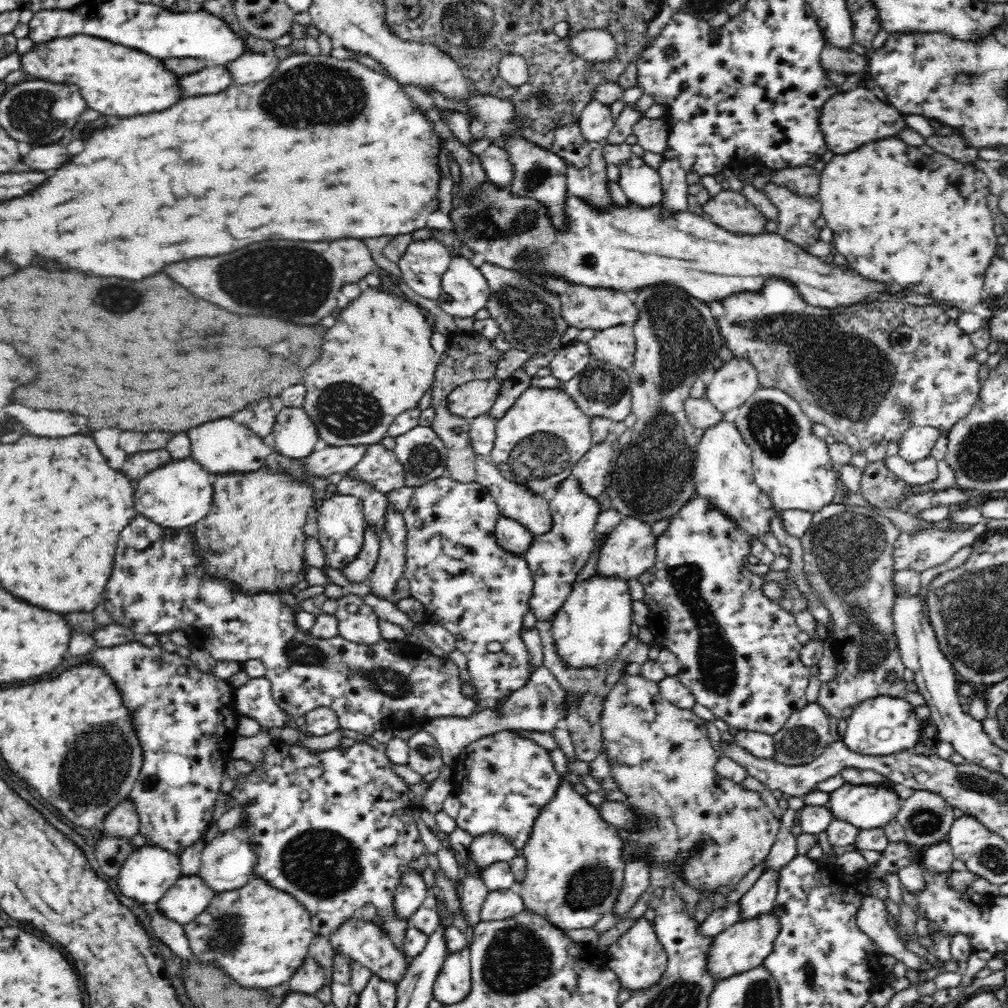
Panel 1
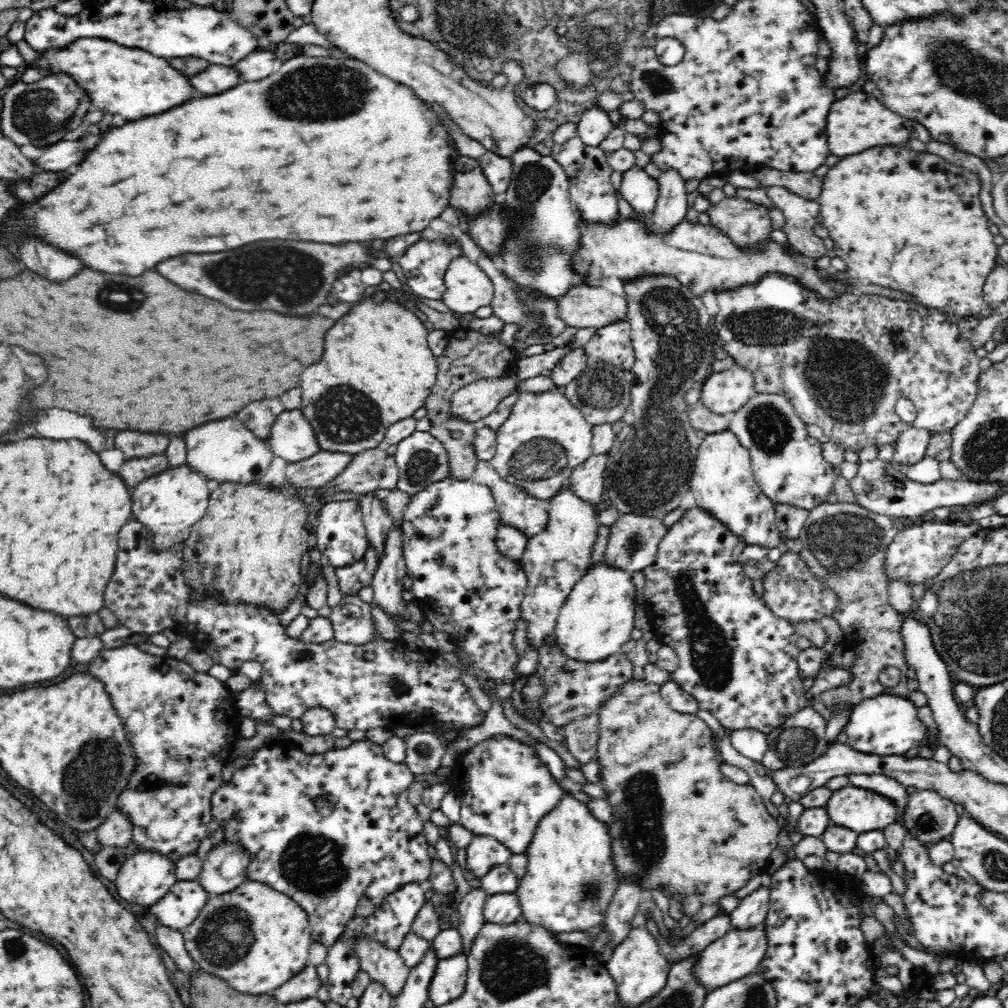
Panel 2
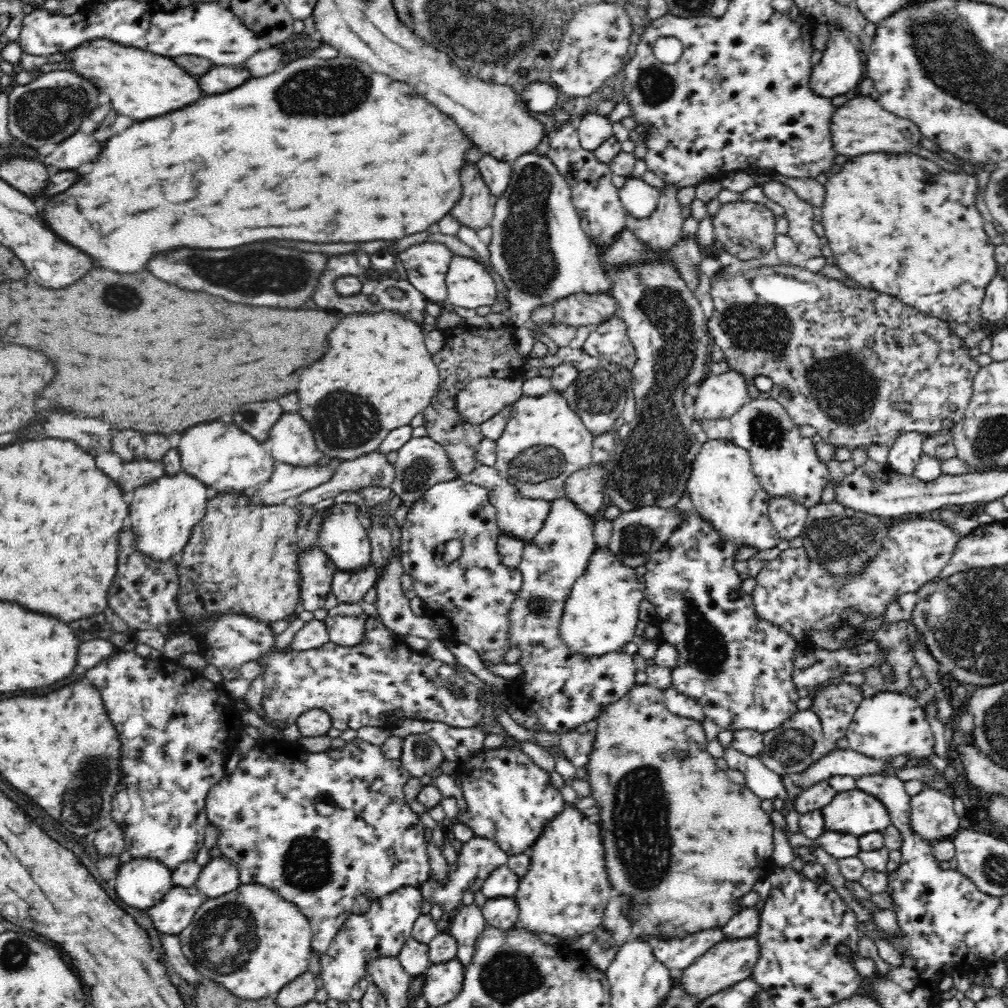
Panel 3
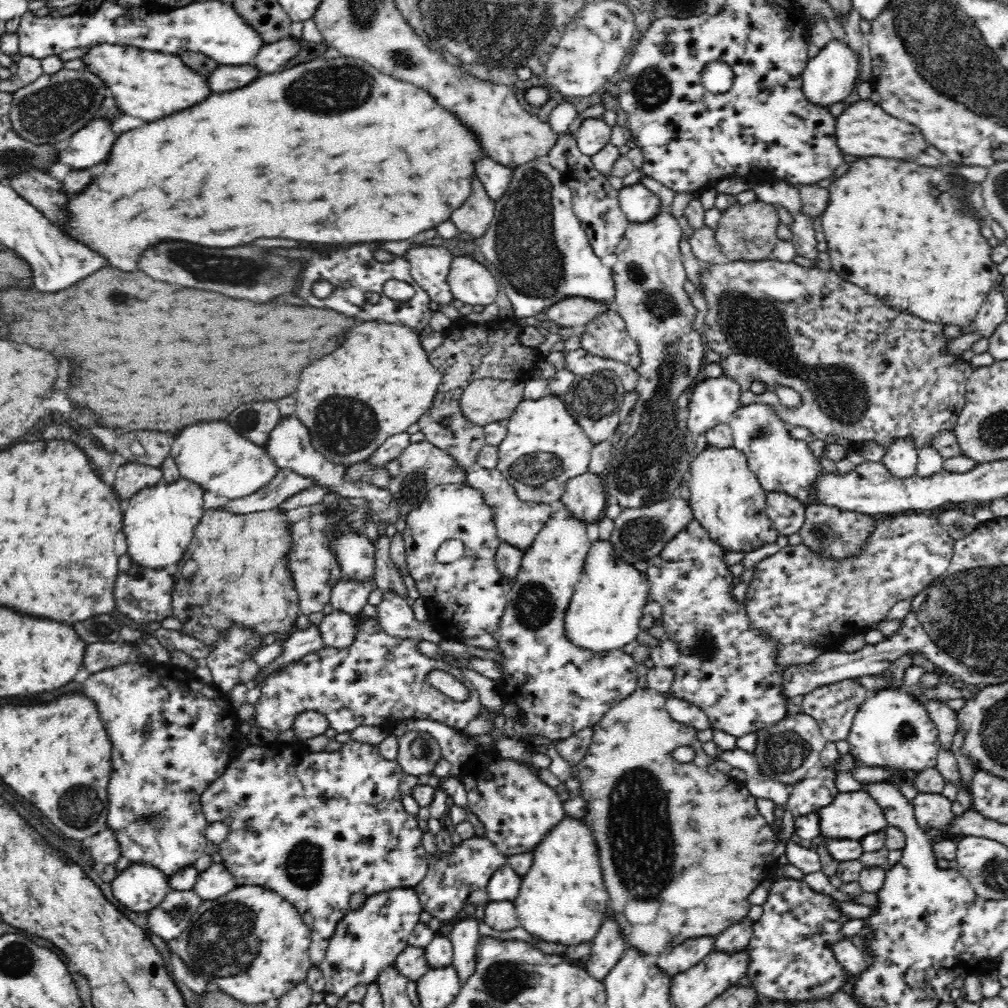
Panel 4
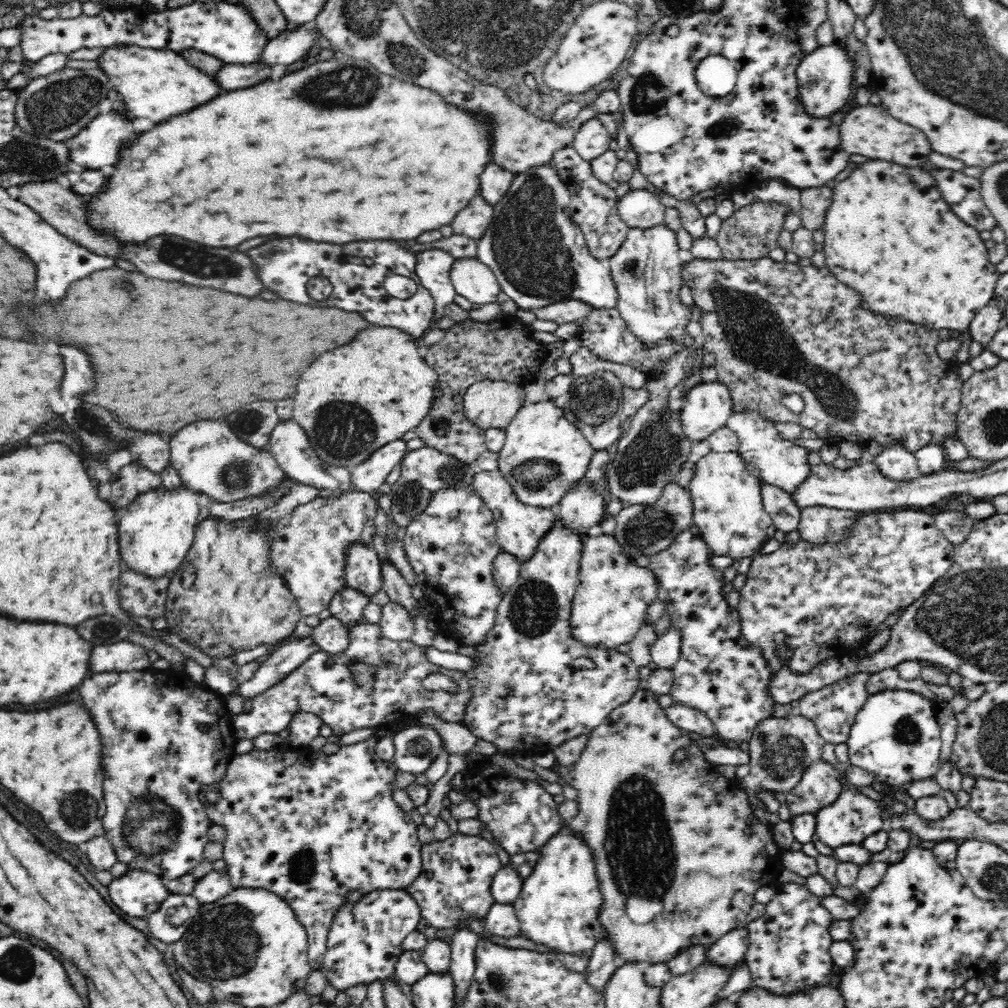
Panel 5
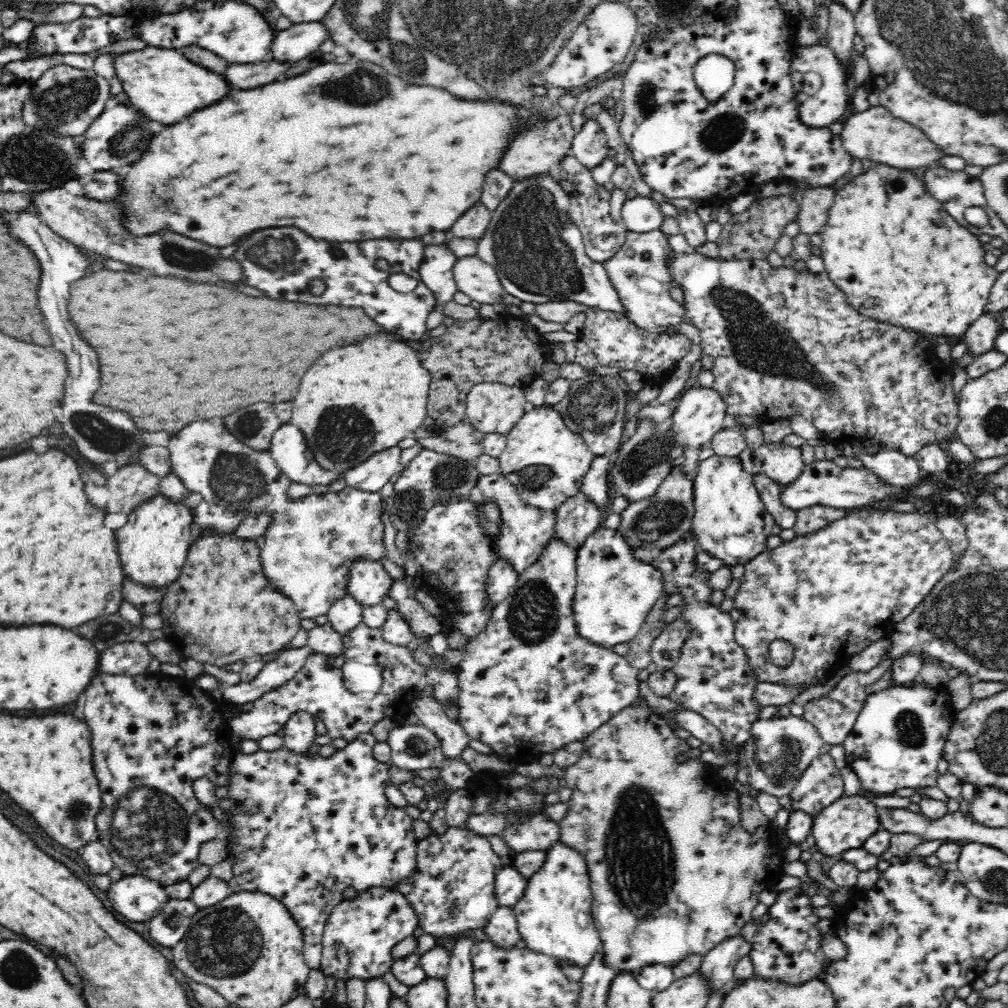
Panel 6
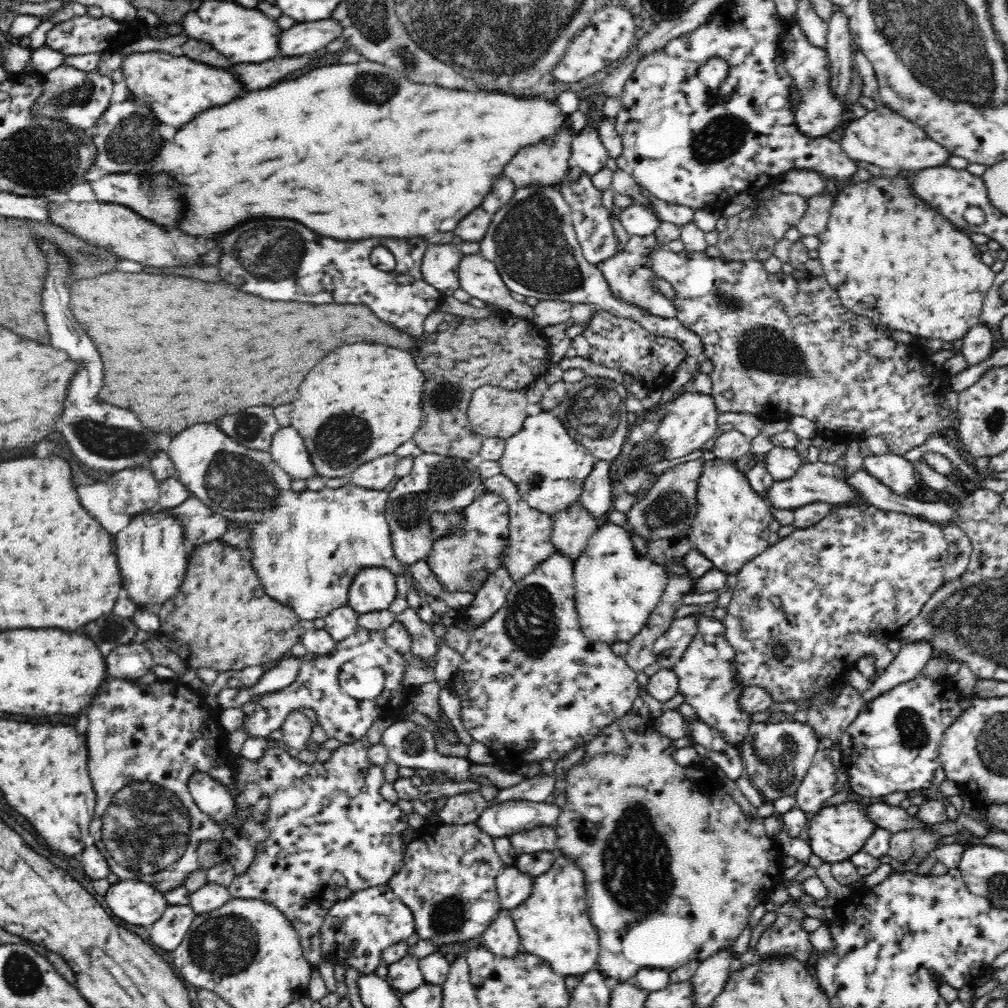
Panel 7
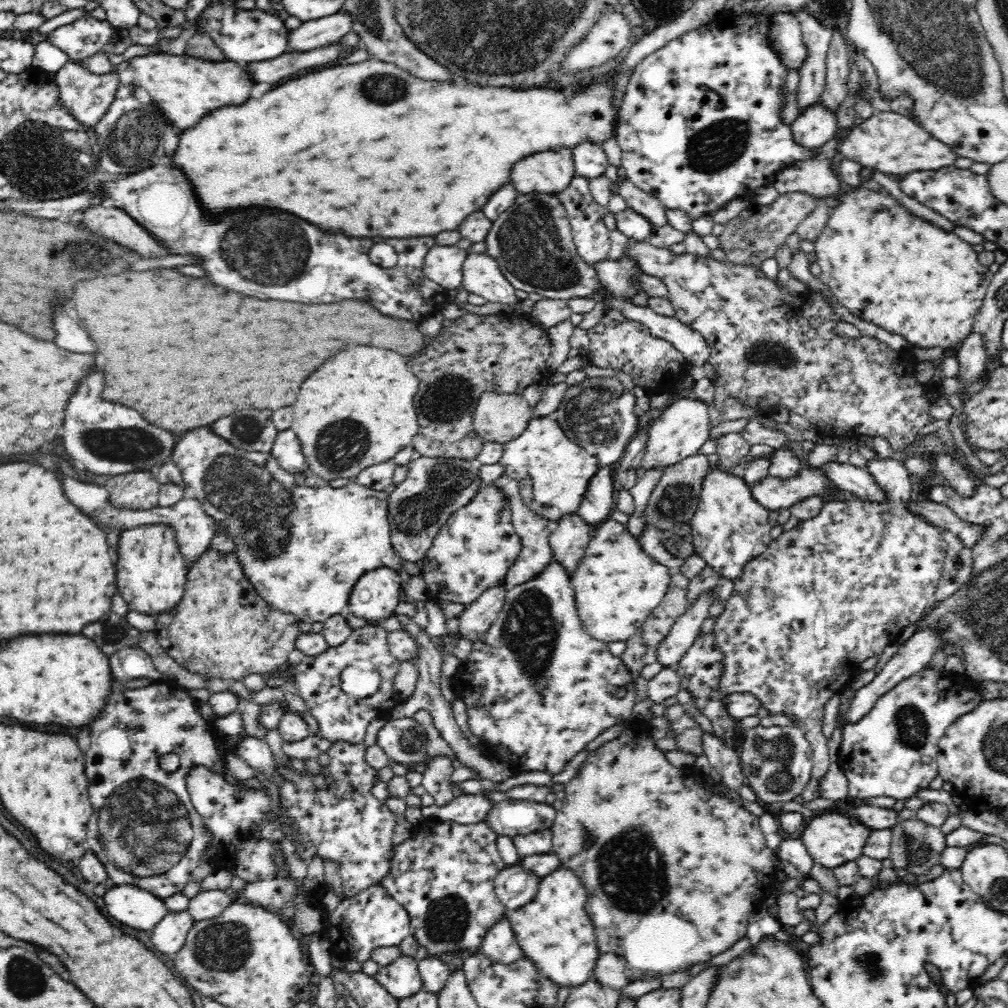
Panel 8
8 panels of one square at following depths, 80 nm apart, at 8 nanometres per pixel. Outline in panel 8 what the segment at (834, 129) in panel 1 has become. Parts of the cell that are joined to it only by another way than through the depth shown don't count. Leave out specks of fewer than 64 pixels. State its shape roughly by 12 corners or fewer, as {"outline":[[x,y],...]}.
{"outline":[[878,112],[839,157],[885,175],[954,166],[956,152],[916,122]]}

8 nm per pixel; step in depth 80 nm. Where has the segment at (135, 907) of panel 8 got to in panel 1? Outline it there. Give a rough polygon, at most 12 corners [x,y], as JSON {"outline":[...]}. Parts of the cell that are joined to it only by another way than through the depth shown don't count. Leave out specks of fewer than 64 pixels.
{"outline":[[145,844],[120,868],[120,892],[157,903],[181,876],[178,855]]}

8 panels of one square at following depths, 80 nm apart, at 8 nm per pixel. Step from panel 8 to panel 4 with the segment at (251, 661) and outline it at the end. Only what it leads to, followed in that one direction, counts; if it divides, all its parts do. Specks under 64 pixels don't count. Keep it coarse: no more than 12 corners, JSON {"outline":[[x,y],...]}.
{"outline":[[286,512],[205,513],[171,617],[214,650],[296,629]]}

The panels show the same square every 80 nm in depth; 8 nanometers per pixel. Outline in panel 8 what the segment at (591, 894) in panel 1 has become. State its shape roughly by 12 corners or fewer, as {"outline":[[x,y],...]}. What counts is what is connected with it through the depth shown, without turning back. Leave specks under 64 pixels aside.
{"outline":[[562,866],[508,911],[523,956],[558,988],[593,978],[588,893]]}

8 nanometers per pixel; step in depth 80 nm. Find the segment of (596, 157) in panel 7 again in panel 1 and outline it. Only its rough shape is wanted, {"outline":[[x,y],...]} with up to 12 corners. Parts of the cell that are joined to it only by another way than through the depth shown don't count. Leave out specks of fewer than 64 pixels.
{"outline":[[592,100],[578,123],[587,142],[603,143],[615,118],[609,105]]}

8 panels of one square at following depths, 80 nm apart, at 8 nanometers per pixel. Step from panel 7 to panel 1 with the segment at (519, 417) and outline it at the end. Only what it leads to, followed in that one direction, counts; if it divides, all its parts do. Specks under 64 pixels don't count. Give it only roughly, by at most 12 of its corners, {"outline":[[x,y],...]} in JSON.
{"outline":[[496,378],[471,380],[447,396],[450,413],[488,415],[502,387]]}

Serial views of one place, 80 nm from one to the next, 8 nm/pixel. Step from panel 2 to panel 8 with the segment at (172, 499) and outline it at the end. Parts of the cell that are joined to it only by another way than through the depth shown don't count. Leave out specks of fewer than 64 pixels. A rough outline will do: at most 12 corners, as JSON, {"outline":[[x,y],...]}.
{"outline":[[164,524],[119,536],[117,592],[155,619],[189,568]]}

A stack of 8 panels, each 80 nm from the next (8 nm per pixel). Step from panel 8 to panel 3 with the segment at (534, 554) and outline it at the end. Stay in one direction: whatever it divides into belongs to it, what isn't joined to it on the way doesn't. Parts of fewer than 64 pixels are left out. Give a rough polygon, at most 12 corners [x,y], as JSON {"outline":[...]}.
{"outline":[[495,466],[458,478],[488,491],[501,534],[526,544],[551,501],[530,500]]}

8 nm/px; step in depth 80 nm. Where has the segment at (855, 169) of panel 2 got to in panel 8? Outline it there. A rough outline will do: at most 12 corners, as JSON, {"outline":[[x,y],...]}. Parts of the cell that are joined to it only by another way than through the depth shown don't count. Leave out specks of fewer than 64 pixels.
{"outline":[[884,189],[813,244],[852,314],[908,347],[973,332],[988,266]]}

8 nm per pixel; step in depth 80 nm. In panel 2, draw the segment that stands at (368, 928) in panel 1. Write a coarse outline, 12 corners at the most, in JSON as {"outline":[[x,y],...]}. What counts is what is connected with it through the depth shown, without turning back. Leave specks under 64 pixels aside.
{"outline":[[358,939],[361,970],[390,993],[402,992],[410,967],[398,951]]}

